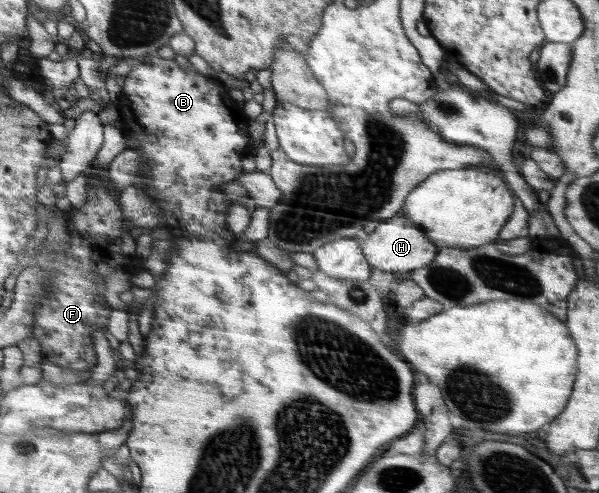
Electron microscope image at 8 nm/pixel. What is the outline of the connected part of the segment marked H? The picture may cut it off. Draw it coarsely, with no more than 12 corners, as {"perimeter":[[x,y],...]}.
{"perimeter":[[407,218],[363,236],[371,268],[409,273],[439,248]]}

